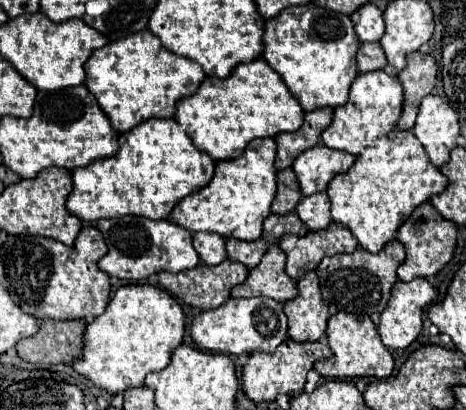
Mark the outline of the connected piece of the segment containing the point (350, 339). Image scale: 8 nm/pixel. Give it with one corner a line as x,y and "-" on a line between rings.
339,311
333,315
327,323
327,341
333,355
327,361
317,361
313,369
323,377
377,377
385,379
393,371
393,357
389,349
381,343
381,337
377,333
375,323
369,315
349,315
345,311

